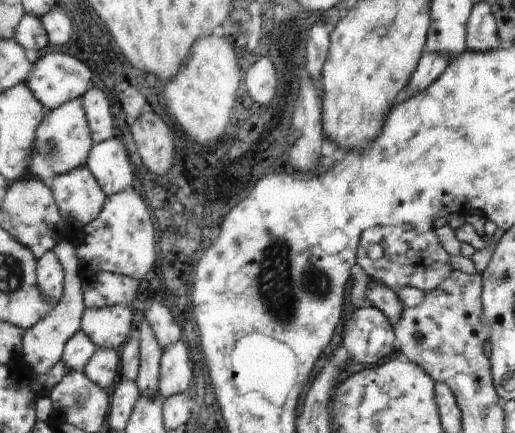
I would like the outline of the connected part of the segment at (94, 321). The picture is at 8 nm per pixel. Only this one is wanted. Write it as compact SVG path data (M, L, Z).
M122 305L87 307L81 329L98 348L117 350L128 338L132 317L130 307Z

